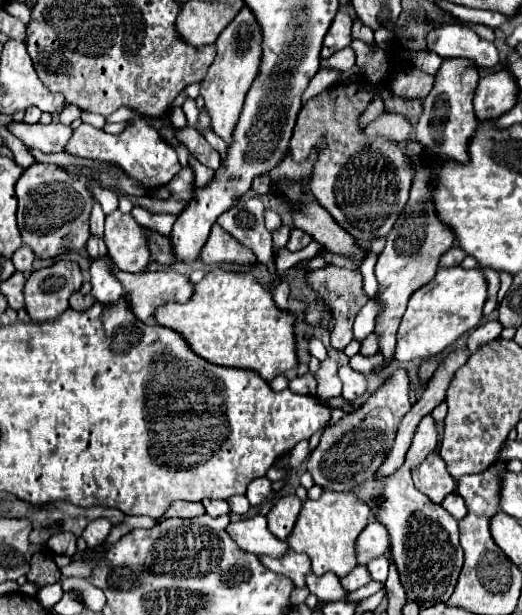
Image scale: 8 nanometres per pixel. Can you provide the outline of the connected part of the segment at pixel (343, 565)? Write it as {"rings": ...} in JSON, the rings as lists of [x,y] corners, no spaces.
{"rings":[[[326,491],[318,501],[304,501],[294,531],[288,537],[290,549],[296,553],[306,553],[312,561],[312,571],[324,575],[334,571],[344,577],[358,565],[356,539],[370,519],[370,507],[360,503],[352,493],[330,493]]]}

